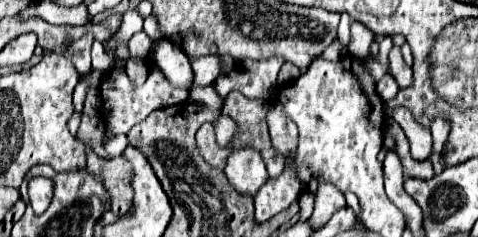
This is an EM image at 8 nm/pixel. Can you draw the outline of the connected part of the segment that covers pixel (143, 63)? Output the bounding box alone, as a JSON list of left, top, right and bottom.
[126,57,148,85]

